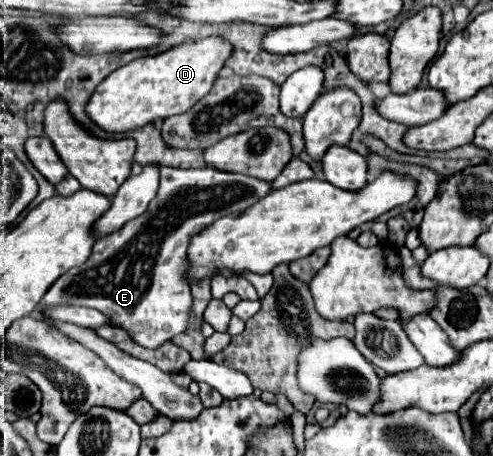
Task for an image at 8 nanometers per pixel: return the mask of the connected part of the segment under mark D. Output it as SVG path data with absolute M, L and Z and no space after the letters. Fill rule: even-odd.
M212 35L196 41L184 41L158 55L138 57L112 71L102 85L98 85L86 111L96 125L110 133L124 133L146 123L160 123L166 117L186 113L212 89L218 79L218 71L230 55L230 41Z

